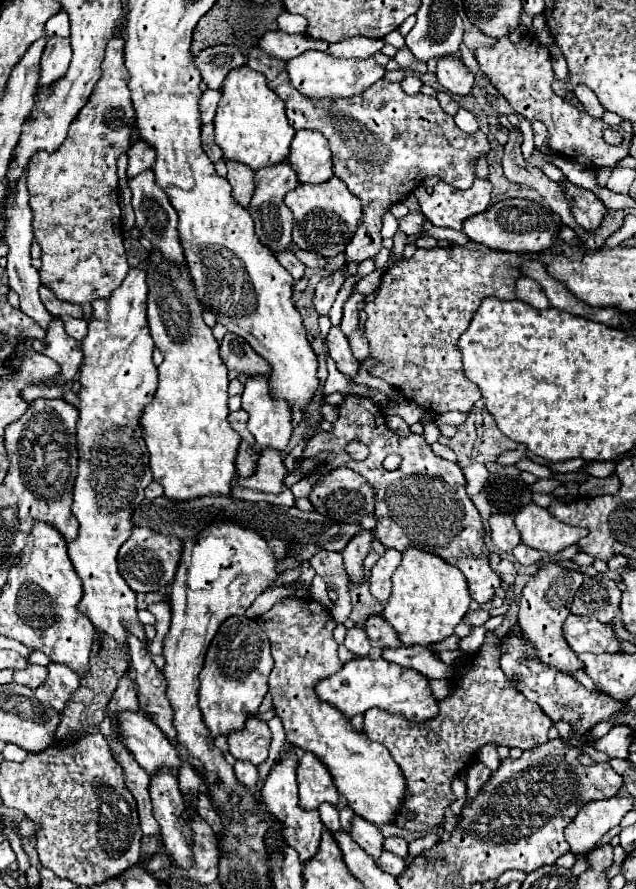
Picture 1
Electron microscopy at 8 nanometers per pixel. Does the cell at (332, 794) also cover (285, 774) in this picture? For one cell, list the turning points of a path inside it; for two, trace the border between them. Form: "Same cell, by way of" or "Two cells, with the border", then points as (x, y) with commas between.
Two cells, with the border (300, 754), (298, 759), (298, 766), (296, 769), (299, 804), (301, 805), (301, 808), (304, 808), (305, 810), (318, 809)

